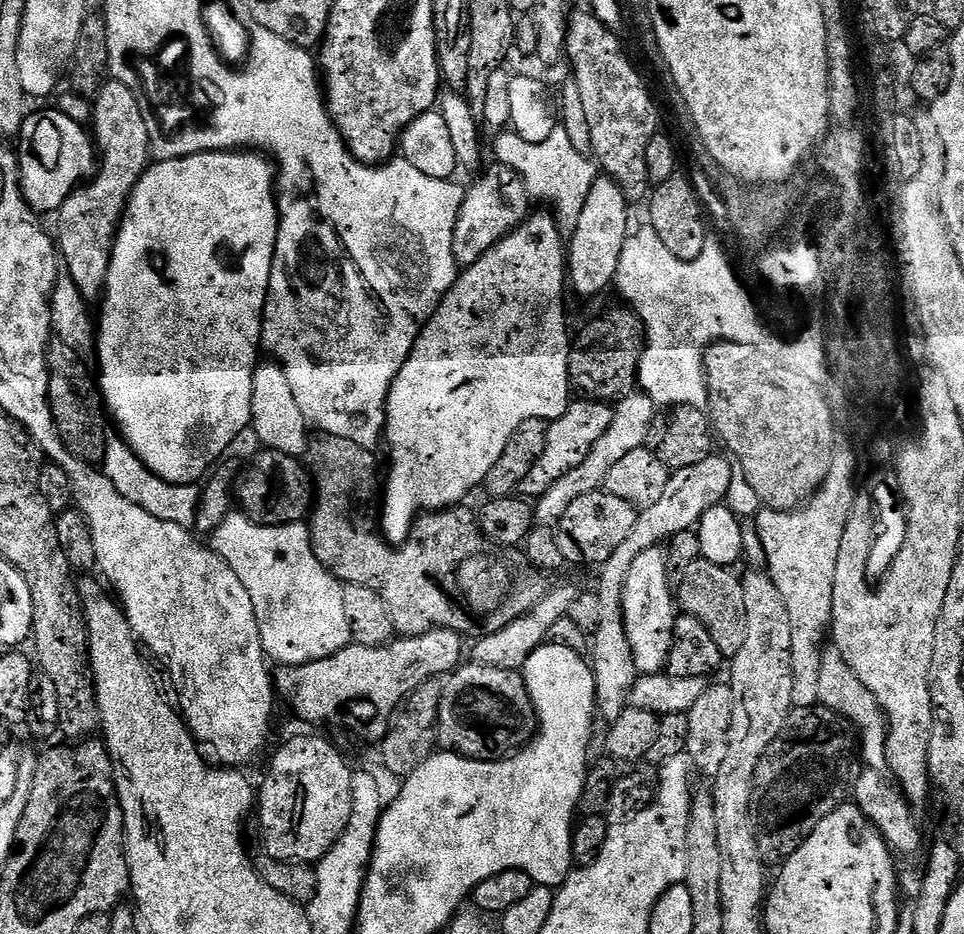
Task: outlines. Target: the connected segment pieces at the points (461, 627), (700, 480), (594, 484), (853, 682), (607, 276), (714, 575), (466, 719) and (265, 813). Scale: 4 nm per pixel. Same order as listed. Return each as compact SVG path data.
M320 434L315 438L309 439L306 467L314 481L314 507L310 513L308 533L312 539L312 549L318 558L318 562L322 562L322 566L326 566L328 573L335 576L345 586L353 584L354 586L366 586L366 590L374 590L374 594L378 594L378 598L382 598L382 602L386 602L386 606L390 609L392 621L396 626L396 632L401 637L422 636L435 628L445 628L446 630L457 632L469 641L475 642L486 638L490 634L498 634L498 630L510 626L510 622L527 615L531 608L538 606L538 602L542 602L544 595L550 591L549 577L545 573L530 567L527 555L523 551L516 548L502 548L484 537L484 531L480 529L477 513L475 511L471 512L468 506L457 506L421 515L416 523L412 525L412 534L405 543L399 546L389 544L382 535L382 524L378 519L378 505L382 500L382 468L380 472L380 464L376 461L376 456L377 453L375 451L363 449L357 443L350 442L349 438Z
M713 454L694 466L675 469L669 475L662 498L658 498L652 508L645 508L637 515L634 530L627 536L626 542L622 542L622 546L618 546L618 550L614 550L614 554L610 554L610 558L599 565L600 585L595 585L594 588L600 603L599 621L595 632L590 636L590 667L596 683L596 707L599 715L605 716L605 721L618 719L625 708L629 707L628 691L634 686L638 675L624 625L626 574L642 550L661 547L665 542L671 541L672 537L693 531L706 510L727 501L734 464L727 455L724 456Z
M639 390L630 398L615 405L610 430L606 430L606 434L602 434L602 438L598 438L598 442L594 442L594 450L590 450L590 454L586 454L586 462L582 462L582 466L578 466L578 470L570 470L570 474L566 474L566 478L560 478L546 494L542 494L535 501L535 523L540 526L555 526L562 518L562 514L566 514L566 509L575 500L582 498L582 494L601 491L604 479L610 474L614 465L620 459L626 458L626 454L630 454L630 450L638 450L647 445L648 435L652 432L657 415L656 405L649 396Z
M835 646L827 647L821 655L819 703L852 724L858 737L858 748L864 760L863 765L882 777L887 777L889 775L888 759L886 758L888 728L884 711L878 706L874 694L870 693L870 690L862 685L861 679L850 670L850 666L847 666L841 652Z
M597 175L590 194L586 194L586 206L578 214L578 222L571 229L566 250L566 272L570 288L580 296L596 296L613 287L618 274L618 262L622 258L622 246L628 241L628 208L630 202L610 177Z
M703 558L696 560L686 569L682 582L678 585L678 604L687 615L698 618L706 630L710 630L710 638L714 638L718 650L726 658L740 653L746 642L746 598L744 586L735 571L718 566Z
M468 662L447 677L443 690L436 719L436 743L443 751L455 752L457 756L465 756L468 760L503 760L519 752L525 744L532 743L537 735L536 711L532 709L528 687L519 671L511 672Z
M300 736L276 752L264 785L258 788L258 812L260 808L260 832L264 835L263 851L275 860L293 864L315 865L336 845L346 830L352 813L352 774L346 761L335 746L320 736Z

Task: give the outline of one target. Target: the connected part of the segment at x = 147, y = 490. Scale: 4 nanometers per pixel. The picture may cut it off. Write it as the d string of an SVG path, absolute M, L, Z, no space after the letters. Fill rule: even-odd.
M112 434L108 437L102 471L106 478L110 478L114 490L118 490L118 494L122 494L122 498L134 502L134 506L142 506L142 510L146 510L146 514L154 514L154 518L162 518L162 522L174 522L175 525L186 529L194 526L201 495L199 487L171 484L158 478L158 474L151 472L132 453L132 447L128 445L128 441L119 435Z

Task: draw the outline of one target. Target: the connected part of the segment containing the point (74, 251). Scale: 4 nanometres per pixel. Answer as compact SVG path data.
M109 79L96 93L92 104L90 132L98 153L98 171L90 182L72 191L58 213L58 252L67 279L71 280L86 302L99 301L103 297L120 221L124 219L134 186L150 163L144 111L138 106L138 98L122 82Z

